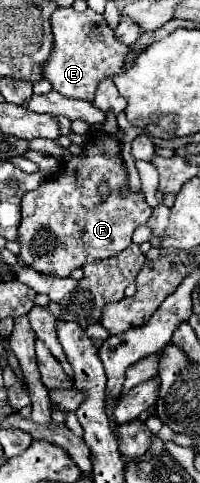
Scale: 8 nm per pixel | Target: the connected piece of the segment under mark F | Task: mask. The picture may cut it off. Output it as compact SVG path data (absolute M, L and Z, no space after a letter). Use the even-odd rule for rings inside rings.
M93 131L81 149L79 155L73 155L67 161L61 161L57 173L45 179L35 191L27 191L21 199L21 225L17 229L17 243L21 247L19 257L31 269L41 275L55 275L55 277L69 277L73 269L83 267L85 263L97 259L109 259L119 255L125 247L131 245L133 231L147 223L153 209L147 205L143 191L131 191L127 173L121 159L121 145L119 141L103 131ZM99 187L109 187L109 197L99 193Z

